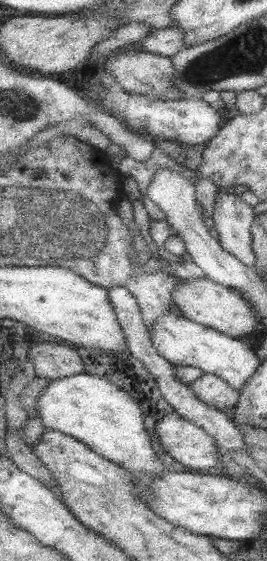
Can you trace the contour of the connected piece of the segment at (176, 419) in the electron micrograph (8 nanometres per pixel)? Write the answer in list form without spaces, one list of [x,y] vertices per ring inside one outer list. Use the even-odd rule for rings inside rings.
[[[176,411],[158,420],[155,431],[167,453],[187,469],[223,467],[216,439]]]

